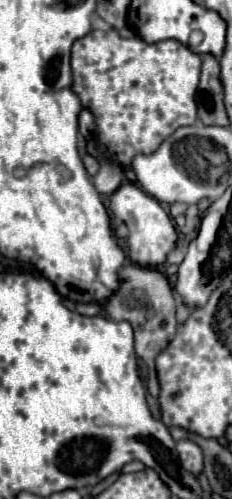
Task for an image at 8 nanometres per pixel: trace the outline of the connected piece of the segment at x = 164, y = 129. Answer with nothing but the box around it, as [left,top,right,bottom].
[71,30,201,166]

